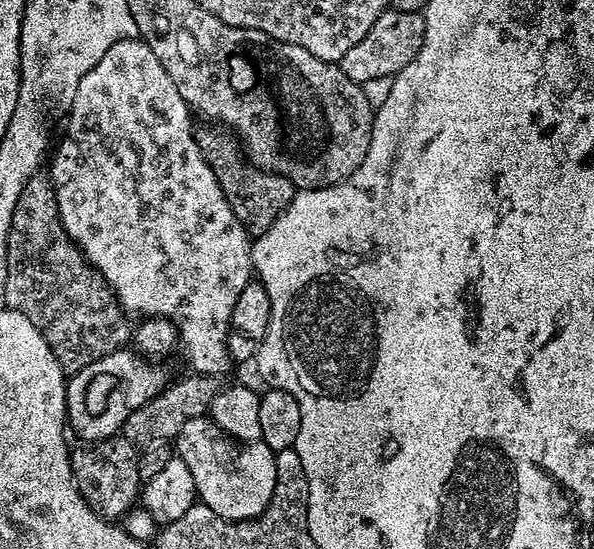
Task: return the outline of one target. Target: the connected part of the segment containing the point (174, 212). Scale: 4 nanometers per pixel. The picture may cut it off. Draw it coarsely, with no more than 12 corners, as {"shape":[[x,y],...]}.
{"shape":[[82,76],[50,177],[129,315],[224,376],[252,242],[156,90]]}

